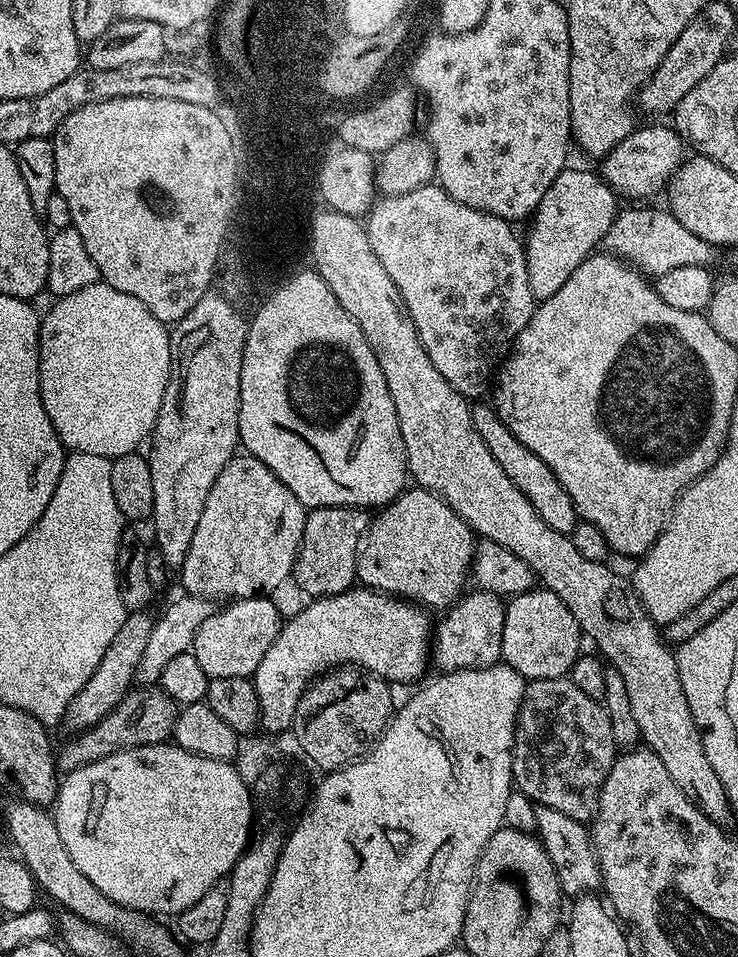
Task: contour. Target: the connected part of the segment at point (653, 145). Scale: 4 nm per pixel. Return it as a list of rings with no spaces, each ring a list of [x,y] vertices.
[[[637,127],[603,157],[601,164],[604,165],[598,168],[599,175],[617,197],[629,196],[632,202],[643,201],[640,200],[643,196],[652,196],[659,188],[661,191],[680,169],[686,156],[685,145],[681,137],[671,127],[668,128]]]

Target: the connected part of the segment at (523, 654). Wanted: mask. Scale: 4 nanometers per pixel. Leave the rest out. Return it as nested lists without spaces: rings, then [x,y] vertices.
[[[531,590],[513,595],[504,609],[504,629],[500,654],[525,681],[559,680],[572,671],[572,664],[581,655],[582,633],[574,614],[562,599],[547,590]]]

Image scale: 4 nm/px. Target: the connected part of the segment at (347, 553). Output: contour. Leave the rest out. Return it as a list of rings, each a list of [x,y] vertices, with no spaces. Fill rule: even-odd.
[[[313,508],[305,515],[300,549],[296,551],[296,565],[291,579],[308,595],[308,598],[335,597],[349,591],[357,583],[356,551],[368,529],[370,516],[363,508]]]

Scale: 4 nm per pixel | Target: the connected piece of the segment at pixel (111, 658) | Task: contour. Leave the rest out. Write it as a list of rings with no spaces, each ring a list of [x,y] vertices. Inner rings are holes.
[[[143,611],[127,613],[118,634],[114,634],[114,642],[110,642],[108,652],[102,658],[98,670],[94,670],[90,682],[86,682],[86,686],[82,686],[79,694],[68,703],[66,724],[69,724],[72,730],[83,730],[97,724],[107,712],[111,712],[124,699],[126,693],[133,687],[136,670],[140,667],[142,650],[146,650],[150,624],[150,620],[147,620],[144,615]]]

